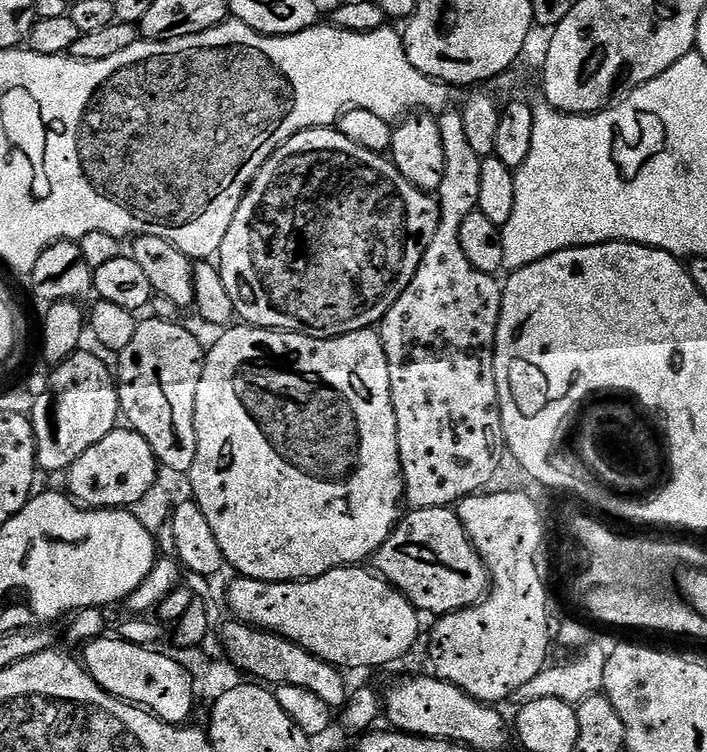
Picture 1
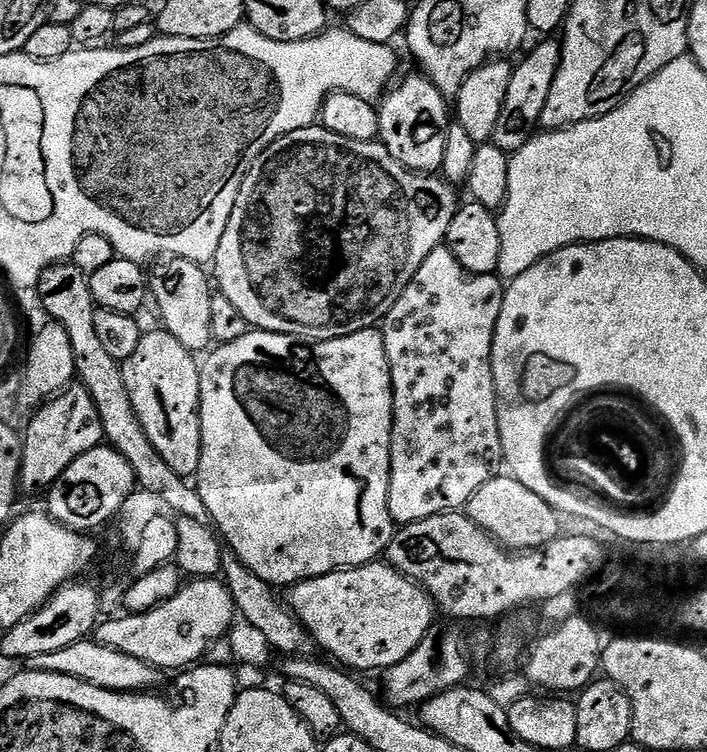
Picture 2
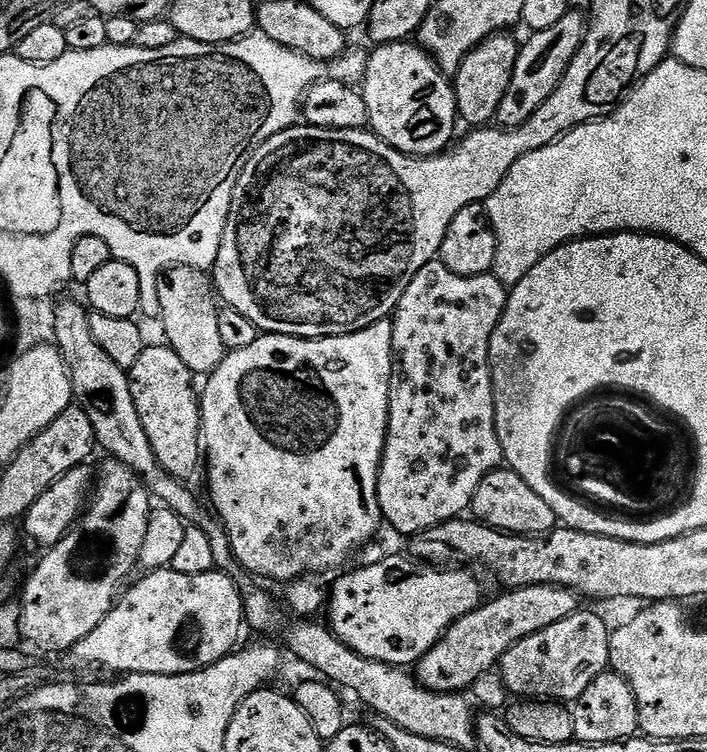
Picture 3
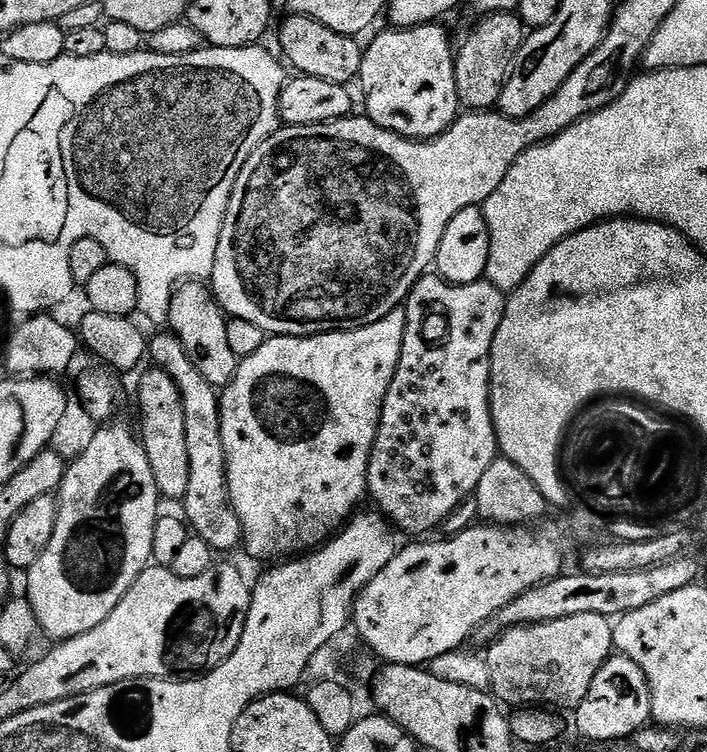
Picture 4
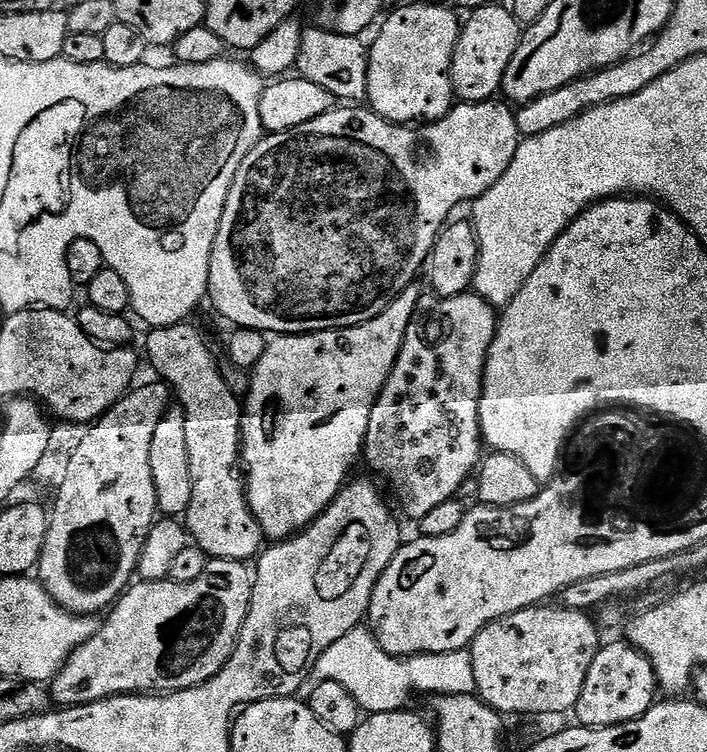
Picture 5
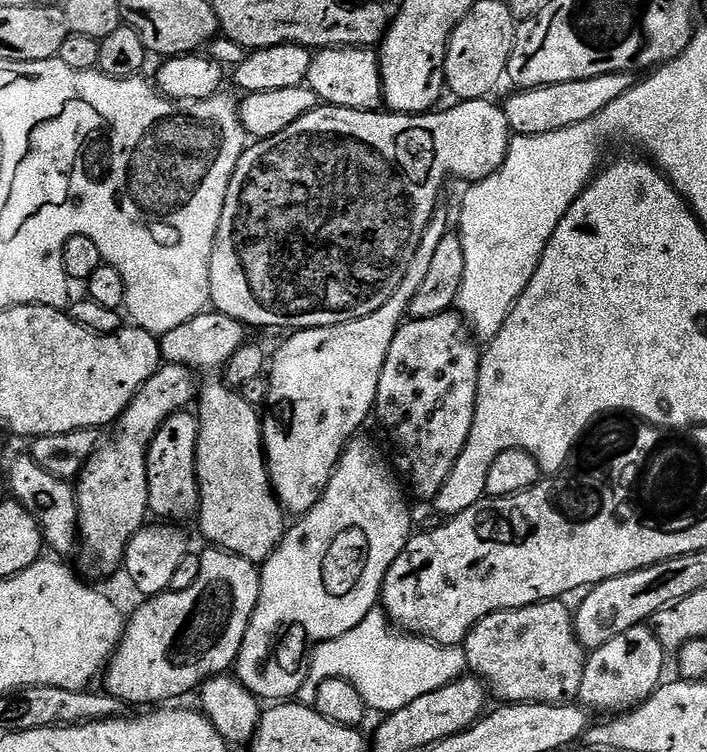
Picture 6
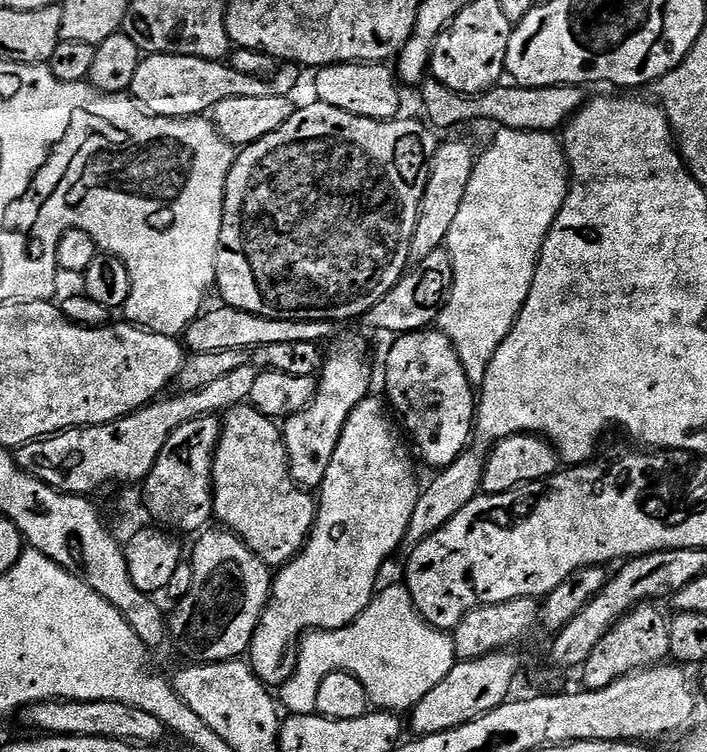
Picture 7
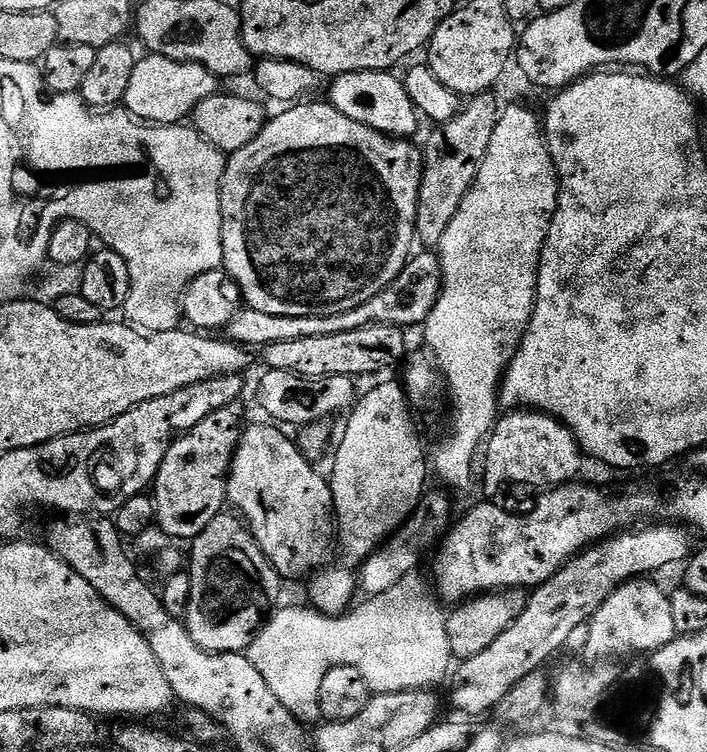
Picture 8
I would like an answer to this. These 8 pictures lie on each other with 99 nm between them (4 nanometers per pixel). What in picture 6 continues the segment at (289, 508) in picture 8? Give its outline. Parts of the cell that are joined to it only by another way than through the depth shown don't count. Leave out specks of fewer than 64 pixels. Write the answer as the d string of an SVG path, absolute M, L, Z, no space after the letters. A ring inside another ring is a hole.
M216 384L205 388L203 385L194 408L196 422L200 425L196 443L200 532L209 540L209 545L253 562L263 562L285 534L286 513L268 482L261 413L246 402L243 394L228 395L232 396L220 396Z

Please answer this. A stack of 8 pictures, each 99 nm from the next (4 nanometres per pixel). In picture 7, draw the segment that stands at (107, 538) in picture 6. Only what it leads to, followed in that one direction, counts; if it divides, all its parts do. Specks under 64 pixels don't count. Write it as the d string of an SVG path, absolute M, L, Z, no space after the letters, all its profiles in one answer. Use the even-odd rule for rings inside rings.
M270 342L261 348L251 349L251 352L246 348L197 352L189 355L184 361L184 369L181 370L178 377L179 391L184 394L201 392L206 386L223 378L225 374L231 374L234 370L238 370L238 366L246 366L249 362L258 370L268 368L269 373L285 372L298 378L316 376L322 367L320 350L322 350L320 344L311 344L310 342Z

